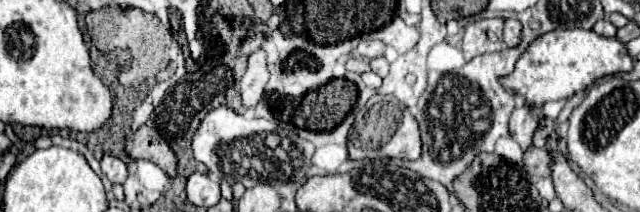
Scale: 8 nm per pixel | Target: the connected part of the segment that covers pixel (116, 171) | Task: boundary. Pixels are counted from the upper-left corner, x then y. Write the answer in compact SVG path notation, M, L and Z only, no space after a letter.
M104 154L104 158L100 160L100 166L102 166L102 172L104 176L112 182L112 184L124 184L126 176L128 176L128 168L126 164L116 158L116 156L110 156L110 154Z

